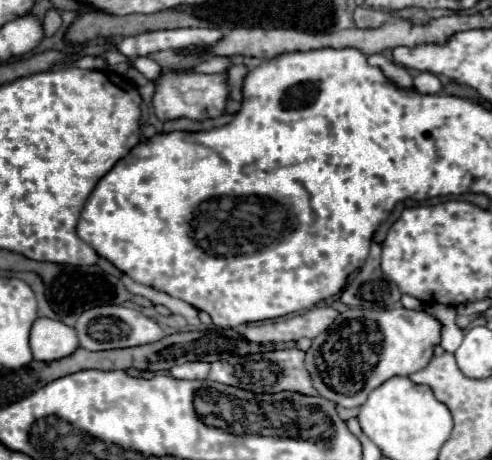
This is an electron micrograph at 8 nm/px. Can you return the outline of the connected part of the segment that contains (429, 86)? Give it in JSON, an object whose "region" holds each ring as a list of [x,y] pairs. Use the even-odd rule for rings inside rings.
{"region":[[[420,73],[414,77],[414,87],[420,91],[420,93],[440,93],[442,89],[442,83],[436,75],[432,73]]]}

